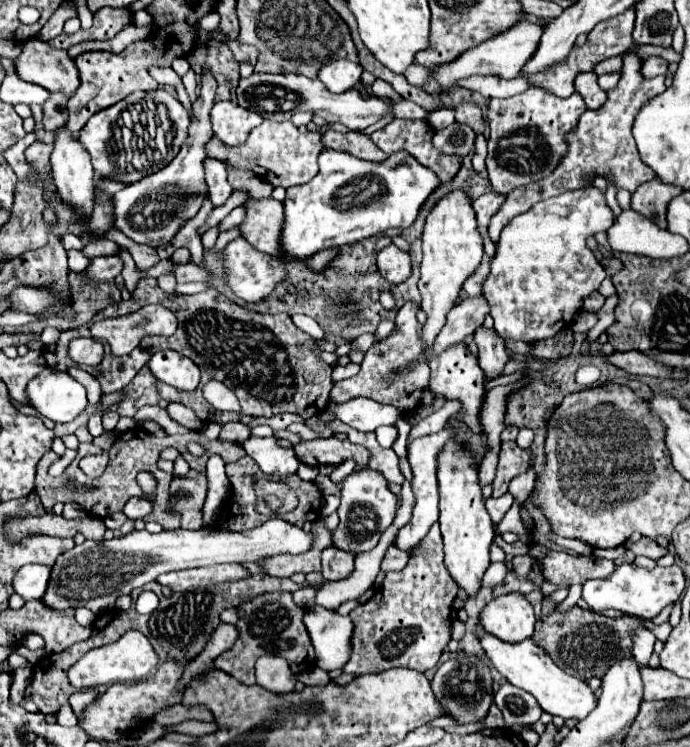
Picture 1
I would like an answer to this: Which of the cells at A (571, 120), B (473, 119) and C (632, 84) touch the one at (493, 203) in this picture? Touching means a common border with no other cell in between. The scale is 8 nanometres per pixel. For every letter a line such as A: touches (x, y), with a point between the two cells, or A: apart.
A: touches (499, 192)
B: apart
C: touches (495, 213)

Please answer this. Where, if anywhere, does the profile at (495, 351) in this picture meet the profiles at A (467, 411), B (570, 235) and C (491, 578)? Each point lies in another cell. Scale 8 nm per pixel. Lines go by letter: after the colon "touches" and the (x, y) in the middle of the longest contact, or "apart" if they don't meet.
A: touches (479, 365)
B: touches (498, 333)
C: apart

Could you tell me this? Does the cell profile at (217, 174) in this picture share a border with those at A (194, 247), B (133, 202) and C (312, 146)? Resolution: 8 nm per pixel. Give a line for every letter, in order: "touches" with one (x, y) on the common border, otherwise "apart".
A: touches (210, 199)
B: touches (204, 174)
C: touches (215, 158)

